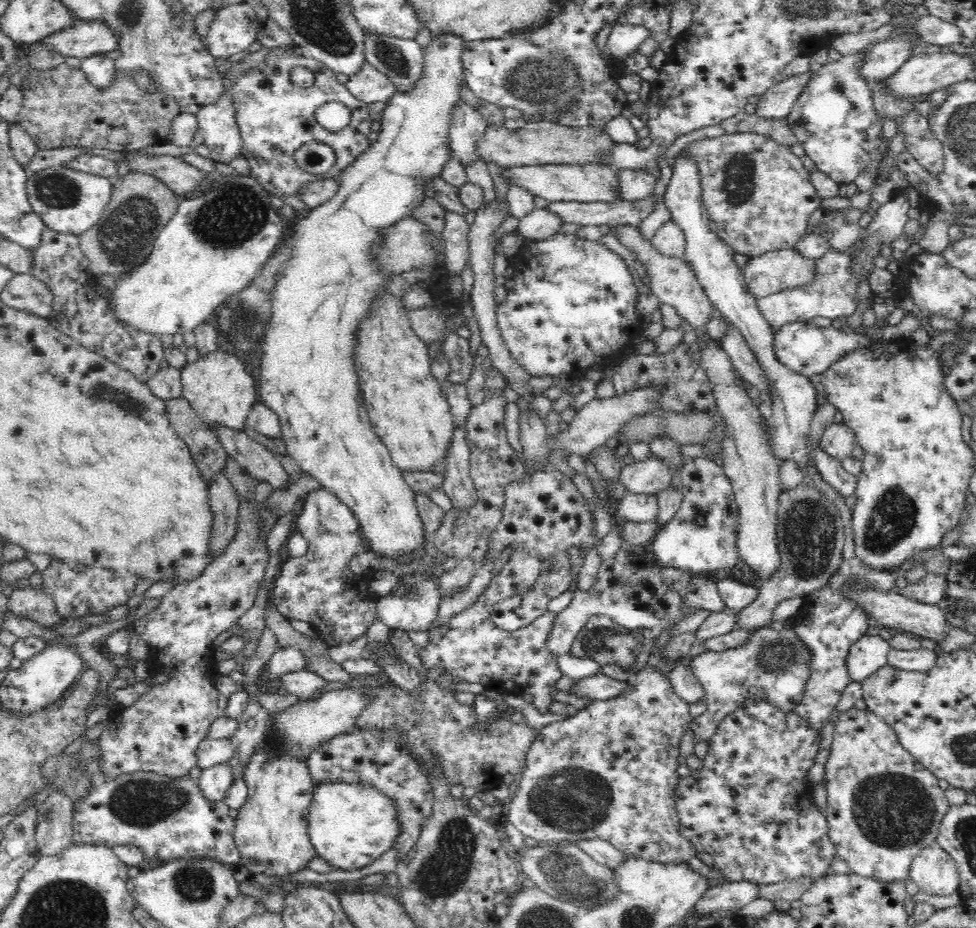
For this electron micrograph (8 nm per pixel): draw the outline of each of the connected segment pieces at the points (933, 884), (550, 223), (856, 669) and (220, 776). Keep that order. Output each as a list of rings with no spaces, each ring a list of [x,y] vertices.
[[[935,842],[922,848],[910,868],[910,878],[920,891],[932,896],[959,892],[959,870],[952,855]]]
[[[538,208],[519,219],[517,231],[524,237],[527,244],[532,244],[556,235],[561,225],[555,216]]]
[[[862,635],[850,645],[846,657],[847,671],[854,682],[862,682],[887,665],[889,642],[880,635]]]
[[[227,763],[198,771],[195,782],[207,802],[225,802],[234,780],[232,769]]]

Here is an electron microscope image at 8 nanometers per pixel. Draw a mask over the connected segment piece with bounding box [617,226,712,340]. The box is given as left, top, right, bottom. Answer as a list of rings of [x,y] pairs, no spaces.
[[[618,226],[617,237],[628,249],[636,251],[638,259],[646,266],[647,273],[651,278],[651,290],[656,294],[661,303],[668,303],[673,306],[684,320],[690,322],[692,328],[698,331],[698,338],[704,338],[703,322],[712,317],[711,306],[708,296],[701,286],[694,271],[690,270],[682,259],[660,257],[658,253],[652,251],[652,246],[648,240],[644,240],[639,233],[638,227]]]

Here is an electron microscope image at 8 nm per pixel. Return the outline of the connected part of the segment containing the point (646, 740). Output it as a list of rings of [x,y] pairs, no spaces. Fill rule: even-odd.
[[[658,661],[656,666],[646,665],[642,671],[639,671],[632,678],[632,692],[622,696],[622,698],[614,698],[614,700],[598,700],[596,699],[588,708],[584,708],[566,717],[561,721],[552,722],[544,726],[541,730],[539,740],[536,740],[530,748],[524,772],[517,778],[517,782],[512,790],[510,797],[509,824],[511,824],[518,832],[521,832],[526,838],[537,840],[540,844],[551,843],[560,838],[568,838],[576,840],[579,838],[601,838],[613,844],[622,853],[632,853],[642,855],[648,859],[656,861],[686,861],[690,856],[696,856],[690,844],[688,844],[678,834],[679,822],[675,816],[674,810],[674,789],[675,782],[679,775],[676,772],[677,756],[679,754],[679,743],[681,737],[687,731],[690,731],[690,722],[692,716],[688,712],[689,705],[686,704],[674,692],[672,685],[669,683],[668,677],[661,674],[656,668],[664,666],[667,662]]]

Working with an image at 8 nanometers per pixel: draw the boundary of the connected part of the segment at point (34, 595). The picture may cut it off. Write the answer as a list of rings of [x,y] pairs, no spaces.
[[[15,585],[7,592],[12,614],[29,618],[34,623],[46,626],[56,626],[60,620],[61,617],[55,611],[52,598],[41,589],[19,588]]]

